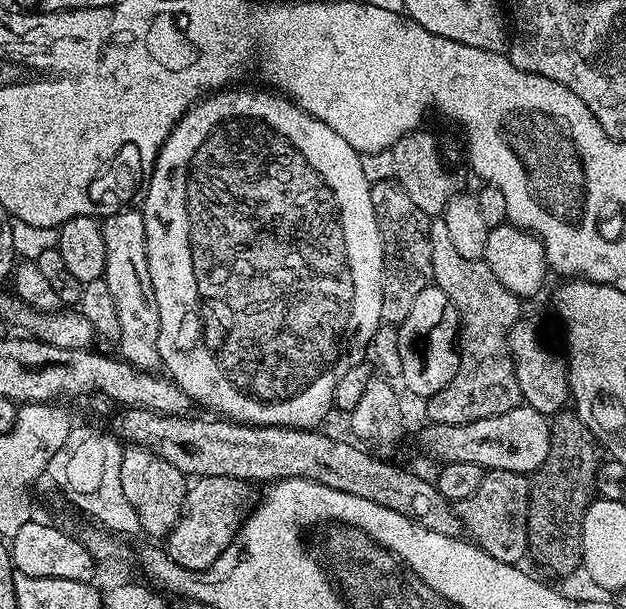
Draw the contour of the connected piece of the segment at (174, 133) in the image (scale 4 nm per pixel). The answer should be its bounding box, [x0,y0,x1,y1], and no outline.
[141,88,383,428]

